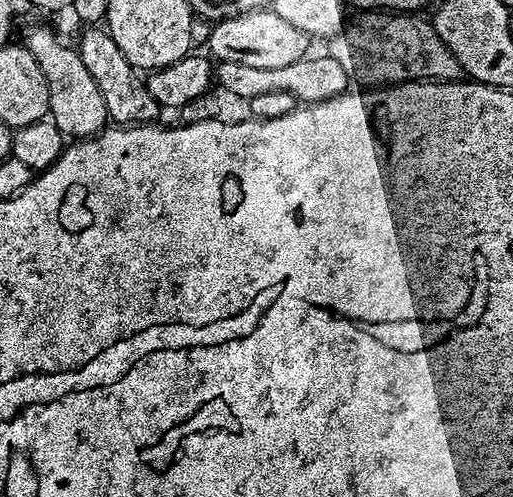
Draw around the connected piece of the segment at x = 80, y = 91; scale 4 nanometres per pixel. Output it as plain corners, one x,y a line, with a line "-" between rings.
32,25
24,33
22,44
34,55
38,67
46,75
50,103
48,111
50,119
60,128
68,139
95,138
109,124
106,100
98,89
98,83
86,69
76,47
68,46
48,25

